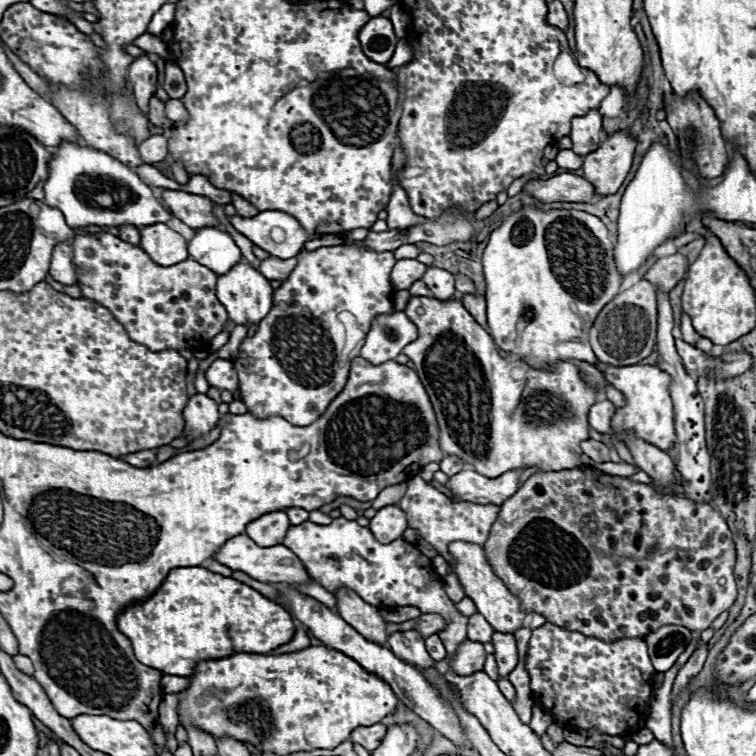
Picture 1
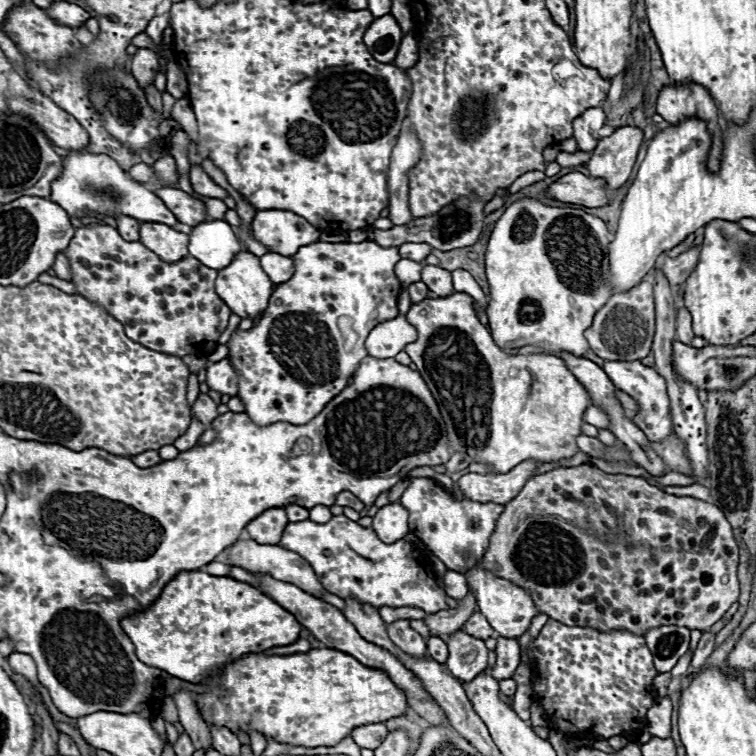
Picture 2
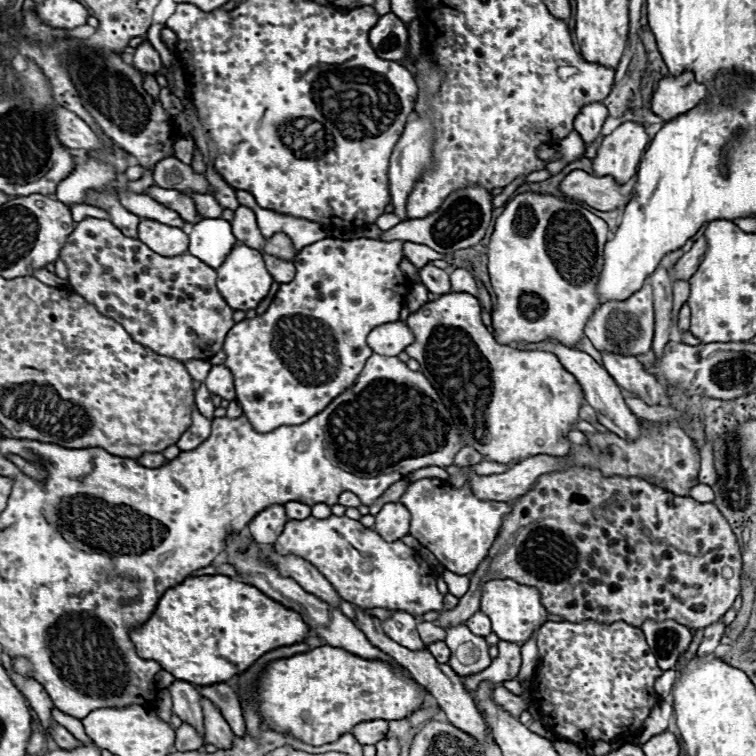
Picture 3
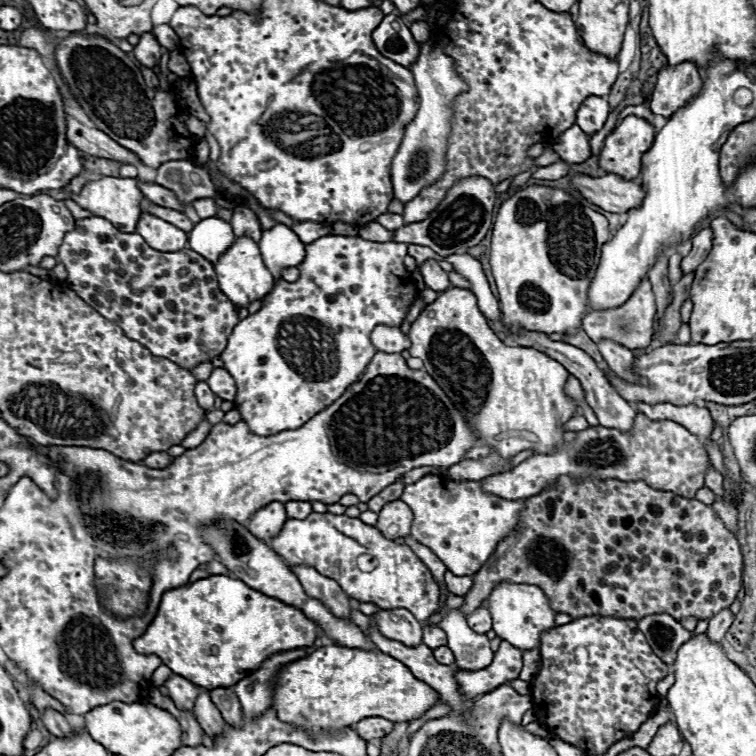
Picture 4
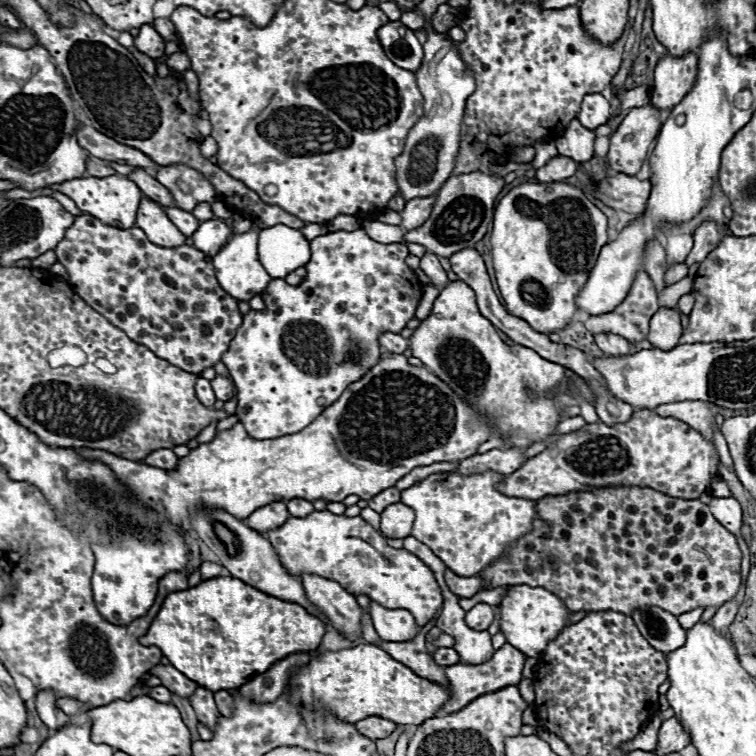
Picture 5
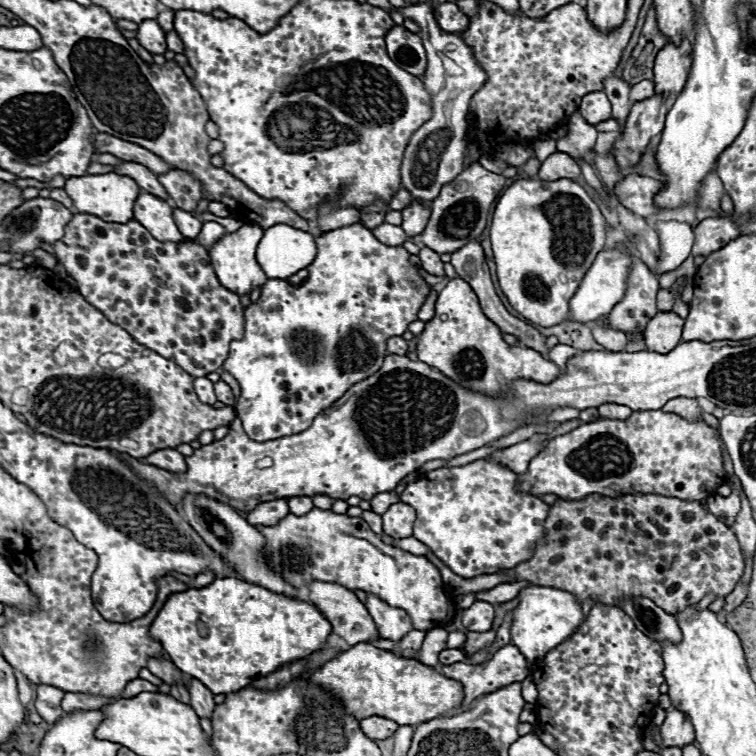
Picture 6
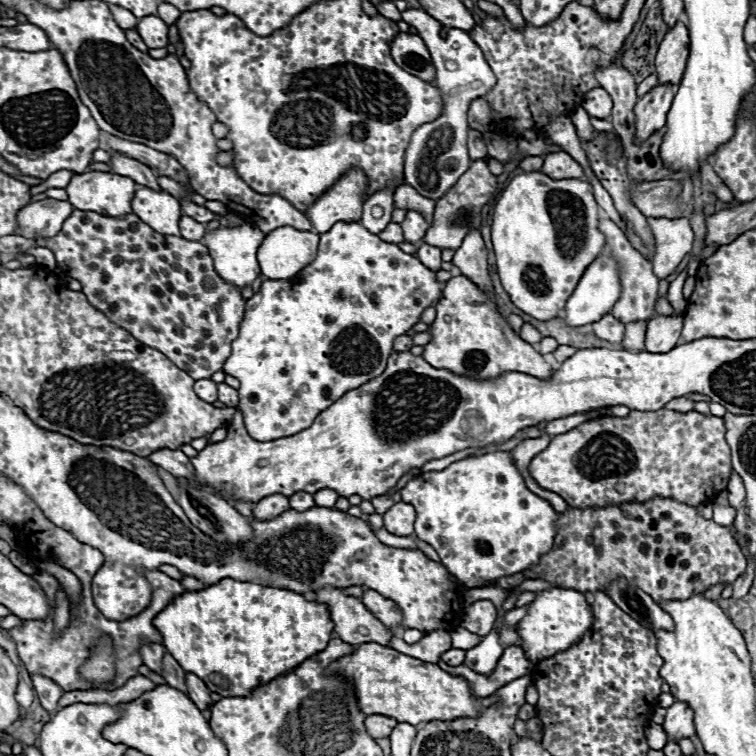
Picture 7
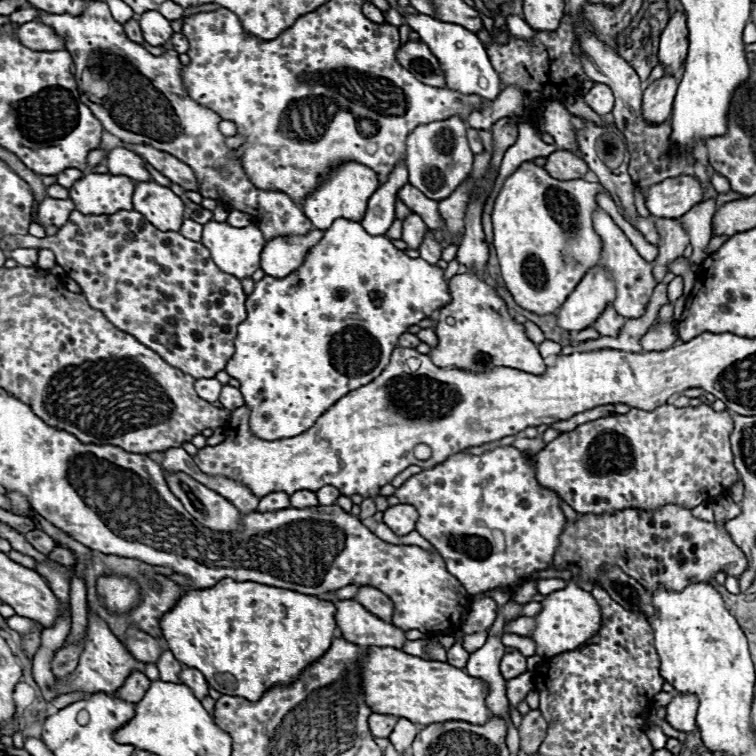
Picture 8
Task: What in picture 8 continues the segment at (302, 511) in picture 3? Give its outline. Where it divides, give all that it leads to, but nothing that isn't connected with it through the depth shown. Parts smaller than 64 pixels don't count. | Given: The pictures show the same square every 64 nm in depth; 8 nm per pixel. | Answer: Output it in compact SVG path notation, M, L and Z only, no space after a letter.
M300 490L300 492L294 492L294 494L290 496L290 504L292 504L294 508L308 508L308 506L316 506L316 504L320 504L320 502L318 502L318 498L316 498L314 492L304 492L304 490Z

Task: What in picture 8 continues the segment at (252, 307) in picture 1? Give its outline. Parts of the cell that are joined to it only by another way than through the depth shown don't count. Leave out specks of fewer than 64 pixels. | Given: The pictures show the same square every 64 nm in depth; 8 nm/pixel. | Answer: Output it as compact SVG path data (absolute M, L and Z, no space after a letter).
M210 220L204 224L202 232L202 244L210 250L212 260L220 270L226 274L232 274L236 278L250 278L258 268L260 268L260 252L264 250L264 238L262 232L256 226L246 226L246 228L236 228L230 226L228 222L216 222Z

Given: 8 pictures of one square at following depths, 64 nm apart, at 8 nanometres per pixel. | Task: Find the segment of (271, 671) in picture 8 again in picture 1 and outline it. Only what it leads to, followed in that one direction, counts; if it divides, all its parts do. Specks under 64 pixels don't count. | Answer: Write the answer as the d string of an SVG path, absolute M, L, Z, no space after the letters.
M176 568L168 574L164 584L144 602L128 606L118 616L118 628L124 636L130 638L134 646L136 658L170 676L192 676L196 664L204 660L220 660L240 652L250 654L266 654L280 644L288 644L292 640L292 632L296 632L292 616L276 602L268 600L254 588L220 574L214 574L206 568Z

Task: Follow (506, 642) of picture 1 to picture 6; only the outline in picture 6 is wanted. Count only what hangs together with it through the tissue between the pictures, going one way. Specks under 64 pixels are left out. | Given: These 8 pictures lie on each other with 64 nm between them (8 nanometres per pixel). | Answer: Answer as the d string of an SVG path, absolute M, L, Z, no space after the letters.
M508 644L484 666L456 662L450 666L438 664L438 670L464 684L464 706L470 706L480 696L496 692L512 682L522 682L528 676L528 662L514 644Z

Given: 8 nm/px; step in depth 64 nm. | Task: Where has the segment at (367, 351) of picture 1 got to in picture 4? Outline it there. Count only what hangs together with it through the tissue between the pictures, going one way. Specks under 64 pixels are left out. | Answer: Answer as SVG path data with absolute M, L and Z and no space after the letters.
M376 326L372 332L372 344L376 346L378 352L388 352L388 354L400 354L402 350L410 348L408 336L402 334L400 328L392 326Z

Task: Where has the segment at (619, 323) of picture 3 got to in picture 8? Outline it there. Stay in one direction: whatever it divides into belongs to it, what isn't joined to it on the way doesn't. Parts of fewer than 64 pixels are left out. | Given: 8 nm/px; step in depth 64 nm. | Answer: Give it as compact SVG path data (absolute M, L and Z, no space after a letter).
M596 208L594 210L594 230L596 234L602 238L602 260L604 260L604 268L608 268L614 288L616 288L616 300L612 302L616 312L624 318L638 318L646 312L646 304L650 302L652 290L656 286L654 276L652 276L652 264L646 262L630 244L630 240L624 236L624 232L614 224L614 220L610 218L608 212Z

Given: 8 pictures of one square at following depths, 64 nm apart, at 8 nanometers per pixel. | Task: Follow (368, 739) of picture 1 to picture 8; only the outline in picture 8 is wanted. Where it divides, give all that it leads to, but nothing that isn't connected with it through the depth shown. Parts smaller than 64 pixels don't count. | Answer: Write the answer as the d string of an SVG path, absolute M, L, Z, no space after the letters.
M374 712L374 714L370 716L370 720L368 720L368 724L370 724L370 732L372 732L374 736L378 736L378 738L388 738L390 732L392 732L392 728L396 726L396 722L398 722L396 716L376 714L376 712Z

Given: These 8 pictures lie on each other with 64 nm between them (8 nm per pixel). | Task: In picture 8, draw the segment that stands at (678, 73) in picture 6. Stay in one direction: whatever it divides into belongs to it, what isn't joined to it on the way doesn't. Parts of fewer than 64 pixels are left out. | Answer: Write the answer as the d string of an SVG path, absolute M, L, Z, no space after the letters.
M676 10L660 36L658 58L666 66L666 74L676 74L688 54L688 28L682 10Z

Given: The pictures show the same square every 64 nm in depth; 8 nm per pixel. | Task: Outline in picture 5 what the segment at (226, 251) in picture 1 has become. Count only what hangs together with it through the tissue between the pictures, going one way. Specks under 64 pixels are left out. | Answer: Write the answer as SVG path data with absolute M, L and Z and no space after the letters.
M206 220L198 226L198 230L192 234L192 244L202 250L206 256L214 256L228 240L228 236L232 236L232 230L220 222L220 220Z

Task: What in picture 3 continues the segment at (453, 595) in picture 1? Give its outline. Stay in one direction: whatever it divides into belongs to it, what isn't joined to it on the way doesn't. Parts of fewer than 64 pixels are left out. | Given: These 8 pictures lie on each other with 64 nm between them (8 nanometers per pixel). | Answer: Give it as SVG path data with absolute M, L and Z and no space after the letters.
M448 570L442 573L442 578L448 586L448 591L454 596L462 596L468 590L470 578L467 575L457 575Z

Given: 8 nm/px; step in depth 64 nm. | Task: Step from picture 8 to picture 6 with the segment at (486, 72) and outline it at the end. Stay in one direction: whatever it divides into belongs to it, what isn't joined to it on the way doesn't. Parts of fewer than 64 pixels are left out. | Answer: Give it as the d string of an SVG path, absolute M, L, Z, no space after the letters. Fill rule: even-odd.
M428 2L406 6L400 10L400 14L404 18L414 20L420 26L424 48L428 52L428 70L422 76L422 82L432 94L432 118L428 122L424 122L412 134L408 148L404 152L402 168L400 168L402 186L420 200L434 200L440 194L440 190L444 188L444 184L450 184L464 170L470 100L488 82L488 74L478 64L472 48L454 32L440 30L433 11L434 8ZM446 58L454 60L464 72L460 72L460 74L446 72L446 68L444 68Z

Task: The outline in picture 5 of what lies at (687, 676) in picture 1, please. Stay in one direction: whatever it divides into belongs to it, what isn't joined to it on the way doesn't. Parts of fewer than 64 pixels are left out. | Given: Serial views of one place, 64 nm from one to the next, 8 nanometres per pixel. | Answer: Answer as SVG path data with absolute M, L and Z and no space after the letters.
M734 596L732 600L724 602L724 604L718 608L718 612L716 612L714 618L712 618L712 624L714 624L720 632L726 632L728 626L730 626L730 622L734 620L736 612L738 612L738 600L736 600L736 596Z

